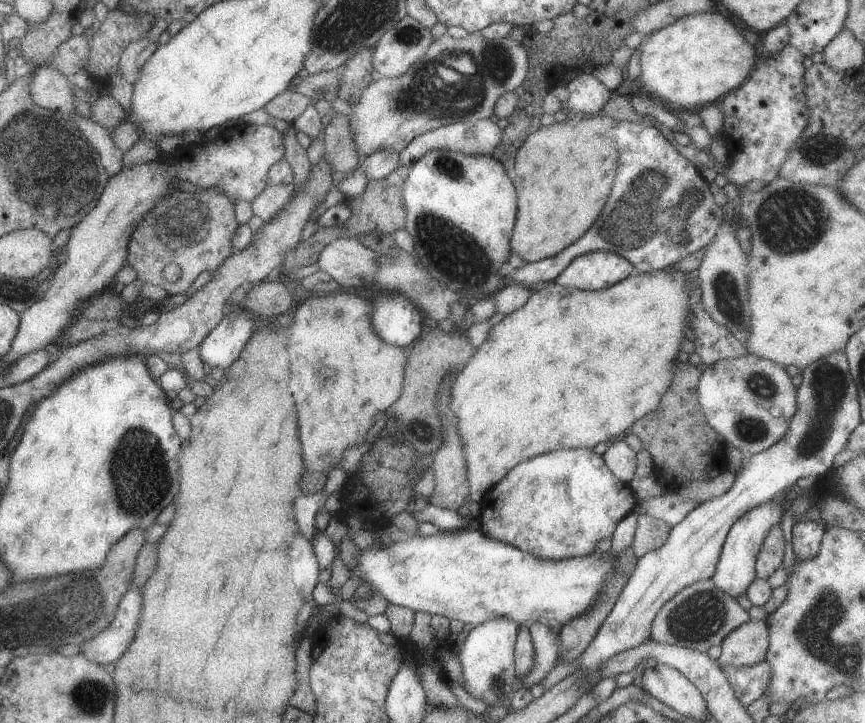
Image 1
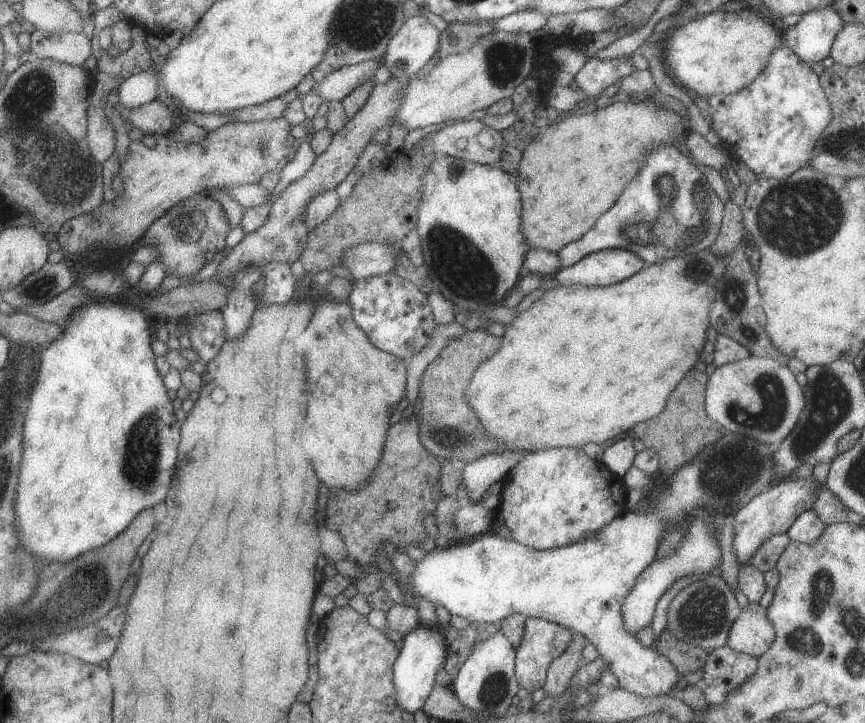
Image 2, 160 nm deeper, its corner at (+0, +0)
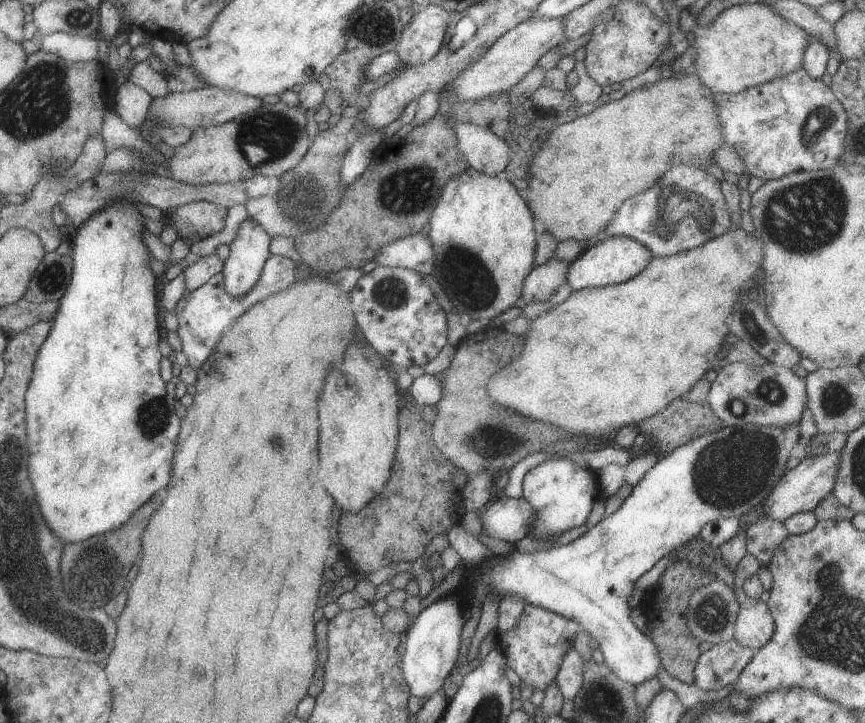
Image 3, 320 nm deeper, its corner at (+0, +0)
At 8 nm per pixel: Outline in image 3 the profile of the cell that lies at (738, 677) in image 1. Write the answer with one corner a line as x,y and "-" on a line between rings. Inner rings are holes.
734,640
711,645
711,647
703,651
696,660
696,665
692,668
694,674
694,684
701,690
719,690
724,686
729,688
734,684
743,670
743,667
751,660
754,651
750,648
741,646

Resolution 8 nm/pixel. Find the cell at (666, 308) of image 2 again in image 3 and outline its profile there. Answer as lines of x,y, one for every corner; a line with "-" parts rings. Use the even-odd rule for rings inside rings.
741,227
725,231
711,240
705,241
701,246
678,252
674,255
655,257
649,264
636,274
633,278
625,282
614,285
603,285
600,287
585,287
578,291
571,291
569,297
560,304
553,305
546,313
541,313
536,319
531,321
530,330
522,334
526,339
520,351
507,366
493,373
485,388
489,398
498,405
508,408
510,411
518,412
530,419
551,423
559,428
565,429
574,435
579,434
585,438
610,437
615,431
625,425
635,425
640,420
660,415
662,410
678,396
687,392
707,370
714,369
720,364
717,361
717,352
723,347
723,340
727,336
727,326
725,318
731,316
731,308
741,296
741,286
747,280
753,280
763,262
763,250
761,250
761,239
757,234
749,234

